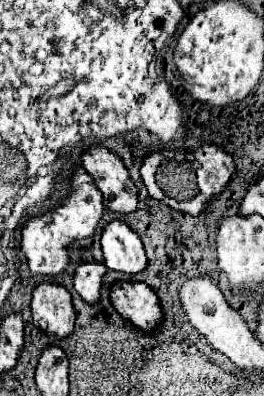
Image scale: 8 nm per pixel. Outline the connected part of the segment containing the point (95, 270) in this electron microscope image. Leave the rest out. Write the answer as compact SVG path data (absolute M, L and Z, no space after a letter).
M87 260L83 266L75 270L75 290L91 306L97 306L101 302L101 282L105 272L107 268L93 260Z

